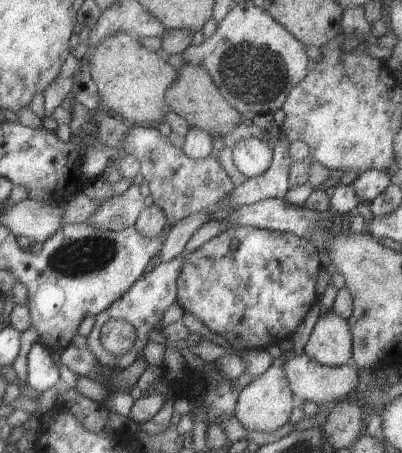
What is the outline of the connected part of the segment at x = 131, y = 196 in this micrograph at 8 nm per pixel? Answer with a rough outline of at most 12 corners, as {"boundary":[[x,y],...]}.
{"boundary":[[145,186],[114,195],[87,220],[99,230],[137,224]]}

